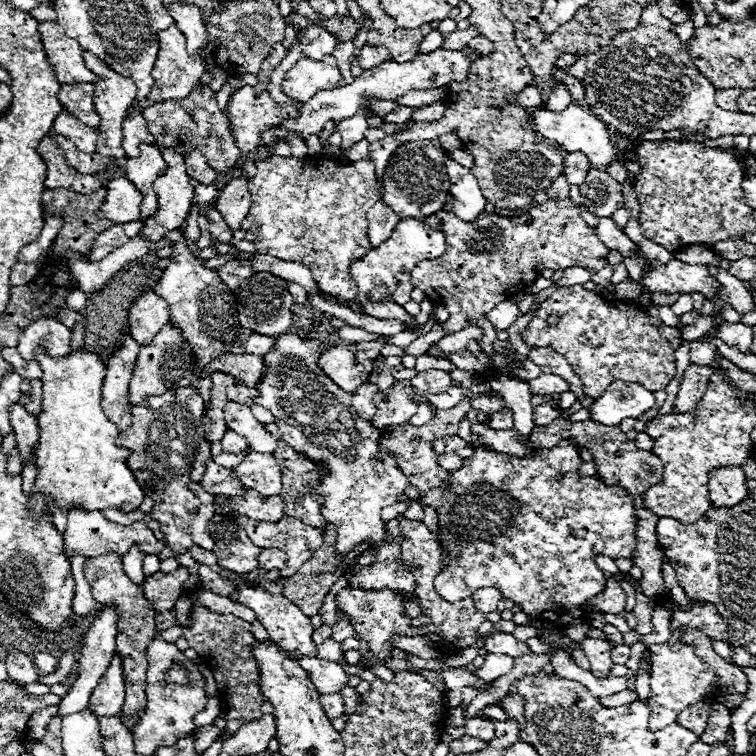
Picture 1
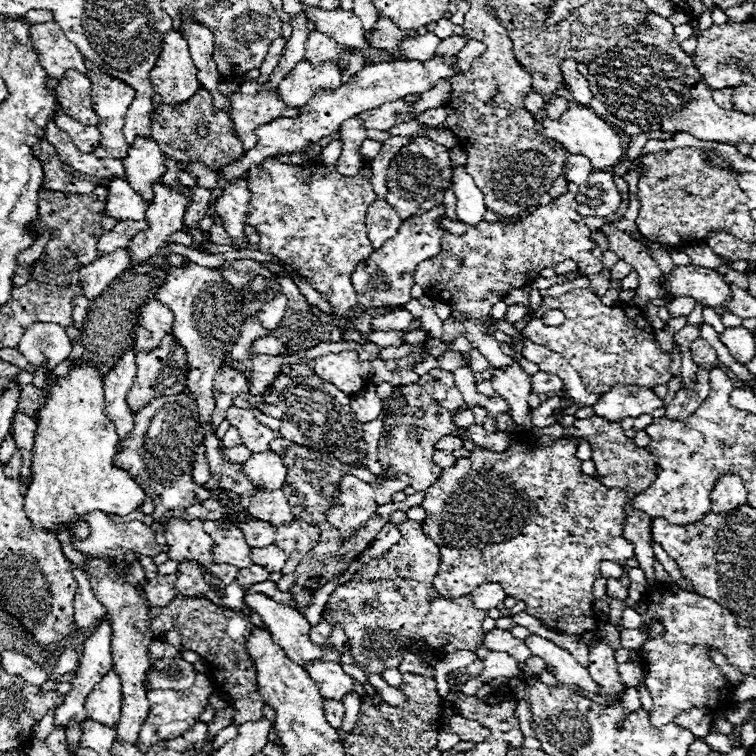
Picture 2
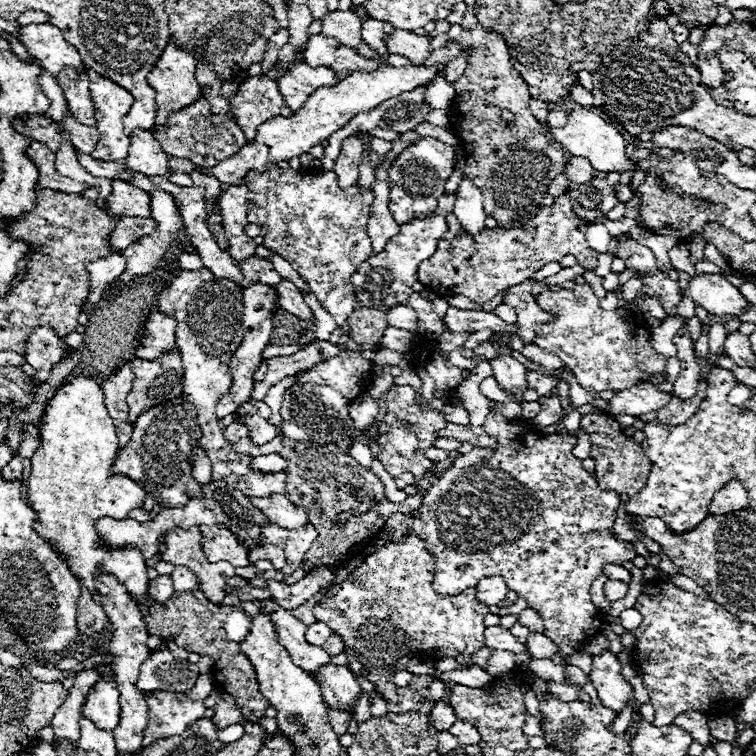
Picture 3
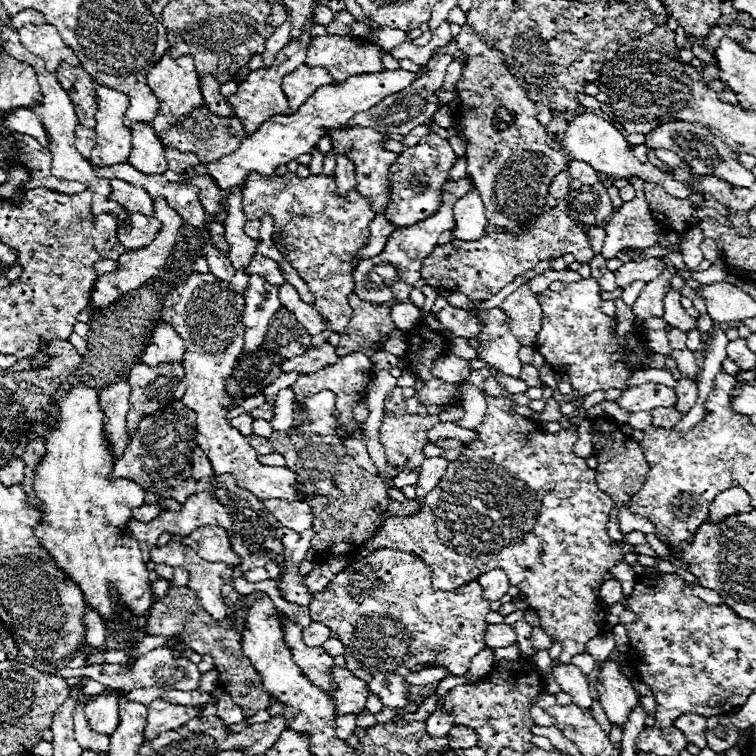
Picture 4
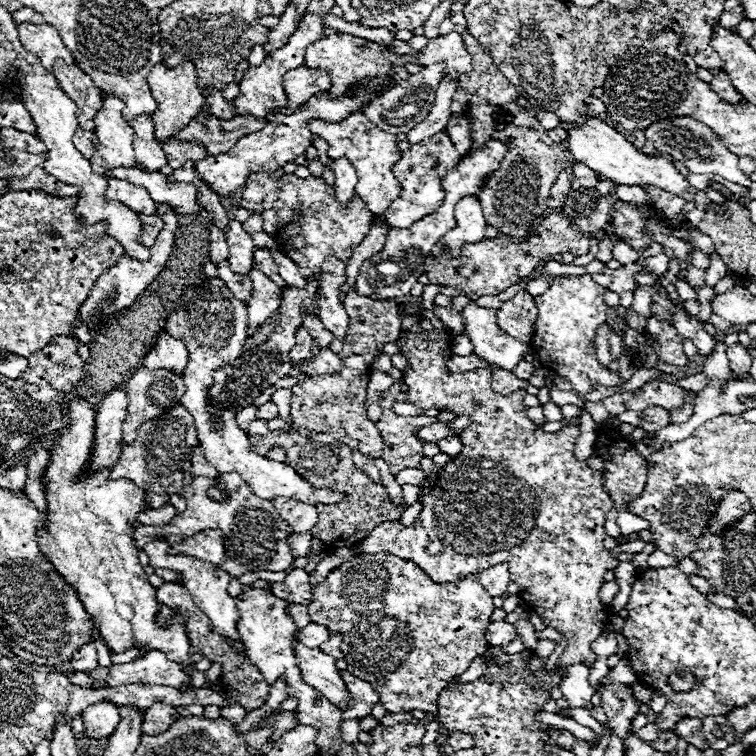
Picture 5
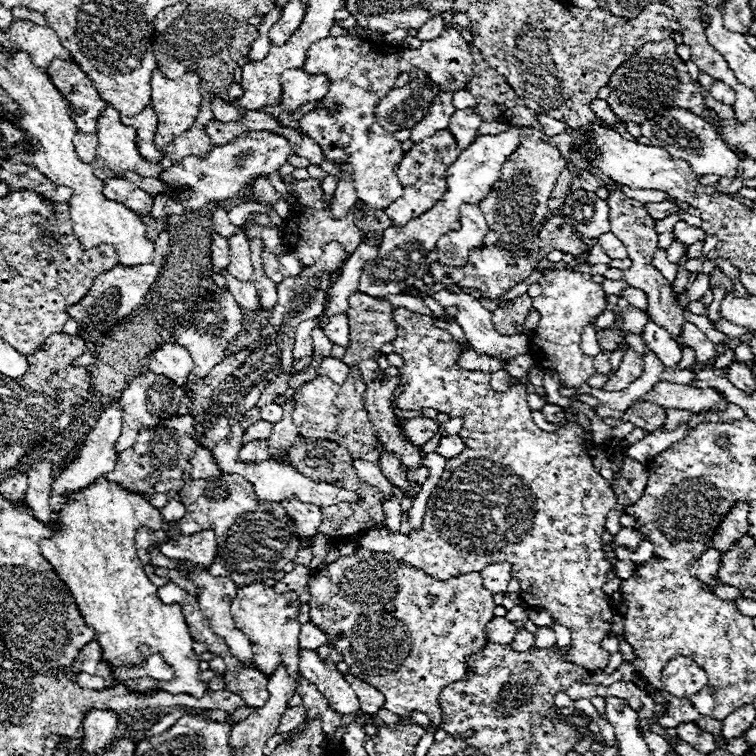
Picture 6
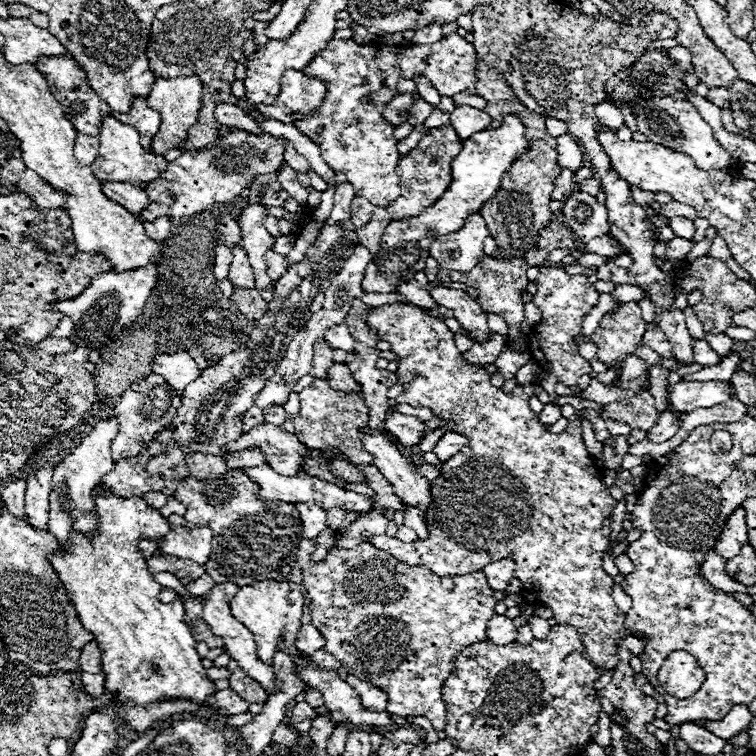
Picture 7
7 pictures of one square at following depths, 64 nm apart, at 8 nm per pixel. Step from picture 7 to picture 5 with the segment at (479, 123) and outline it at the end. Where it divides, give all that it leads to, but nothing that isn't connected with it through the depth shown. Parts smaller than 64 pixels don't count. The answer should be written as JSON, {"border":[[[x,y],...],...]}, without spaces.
{"border":[[[452,114],[452,118],[448,120],[448,124],[444,128],[444,132],[450,136],[450,140],[454,140],[454,148],[458,148],[460,156],[464,156],[472,146],[470,126],[472,126],[472,120],[466,114]]]}

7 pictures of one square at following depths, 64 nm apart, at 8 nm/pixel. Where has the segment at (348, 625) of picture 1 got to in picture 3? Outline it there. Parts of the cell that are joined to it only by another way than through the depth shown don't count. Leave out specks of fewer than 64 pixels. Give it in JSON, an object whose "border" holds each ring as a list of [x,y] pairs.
{"border":[[[332,634],[332,636],[324,642],[322,648],[326,648],[326,652],[330,652],[330,656],[338,656],[338,654],[344,652],[344,640],[342,640],[338,634]]]}

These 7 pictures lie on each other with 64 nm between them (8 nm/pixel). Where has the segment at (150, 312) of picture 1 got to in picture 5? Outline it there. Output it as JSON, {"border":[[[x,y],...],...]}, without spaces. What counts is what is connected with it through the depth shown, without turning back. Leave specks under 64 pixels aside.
{"border":[[[162,332],[156,338],[156,344],[150,348],[150,352],[144,356],[144,366],[150,370],[166,368],[182,374],[186,364],[188,364],[188,350],[184,342],[170,336],[168,332]]]}

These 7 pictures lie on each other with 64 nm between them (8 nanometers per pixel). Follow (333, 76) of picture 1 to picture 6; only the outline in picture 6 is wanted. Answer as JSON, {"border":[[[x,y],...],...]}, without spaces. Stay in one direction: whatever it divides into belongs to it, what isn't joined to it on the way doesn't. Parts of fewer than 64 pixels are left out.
{"border":[[[302,68],[286,70],[282,76],[282,104],[262,108],[264,114],[280,116],[282,112],[294,112],[296,108],[322,100],[330,88],[330,80],[324,74],[308,74]]]}

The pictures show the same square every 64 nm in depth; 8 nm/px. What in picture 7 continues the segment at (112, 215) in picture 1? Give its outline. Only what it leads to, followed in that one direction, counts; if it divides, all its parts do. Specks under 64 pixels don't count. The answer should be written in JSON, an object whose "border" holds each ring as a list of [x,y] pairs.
{"border":[[[104,182],[102,192],[110,200],[122,204],[126,210],[134,212],[134,216],[138,212],[142,212],[144,208],[148,208],[148,204],[150,204],[150,198],[146,196],[146,192],[136,188],[136,186],[132,186],[130,182]]]}

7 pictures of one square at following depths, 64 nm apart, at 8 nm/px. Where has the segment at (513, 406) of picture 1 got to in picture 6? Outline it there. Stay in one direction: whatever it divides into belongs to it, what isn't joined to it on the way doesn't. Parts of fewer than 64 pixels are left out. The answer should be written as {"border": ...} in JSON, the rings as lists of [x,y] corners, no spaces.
{"border":[[[440,290],[434,294],[434,300],[438,300],[438,304],[442,304],[442,308],[450,308],[450,306],[458,306],[458,324],[460,328],[464,330],[464,336],[466,340],[470,342],[470,346],[480,352],[480,354],[486,354],[486,356],[494,356],[498,358],[500,362],[506,362],[506,360],[514,360],[516,356],[524,356],[530,352],[530,338],[528,336],[502,336],[496,332],[494,324],[492,324],[492,312],[482,308],[480,302],[468,294],[450,294],[446,290]]]}

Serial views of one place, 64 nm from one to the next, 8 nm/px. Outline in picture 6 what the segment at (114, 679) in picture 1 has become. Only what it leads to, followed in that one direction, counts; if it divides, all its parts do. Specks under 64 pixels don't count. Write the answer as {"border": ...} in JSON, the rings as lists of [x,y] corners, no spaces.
{"border":[[[92,708],[82,720],[84,728],[84,742],[82,752],[92,754],[100,748],[106,748],[112,744],[112,740],[118,734],[118,714],[114,710],[98,710]]]}

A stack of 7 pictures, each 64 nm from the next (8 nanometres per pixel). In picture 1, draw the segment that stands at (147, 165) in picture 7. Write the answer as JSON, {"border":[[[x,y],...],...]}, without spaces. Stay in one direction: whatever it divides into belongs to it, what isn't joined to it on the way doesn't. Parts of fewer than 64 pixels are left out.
{"border":[[[84,50],[84,62],[86,66],[98,76],[98,84],[96,84],[96,96],[94,96],[94,106],[96,112],[100,114],[100,126],[98,126],[98,144],[96,144],[96,152],[100,156],[108,156],[108,158],[124,158],[124,150],[122,150],[122,122],[124,122],[124,114],[130,108],[130,104],[136,100],[136,86],[126,78],[120,76],[118,72],[114,72],[104,60],[100,60],[98,56],[94,56],[92,52]]]}

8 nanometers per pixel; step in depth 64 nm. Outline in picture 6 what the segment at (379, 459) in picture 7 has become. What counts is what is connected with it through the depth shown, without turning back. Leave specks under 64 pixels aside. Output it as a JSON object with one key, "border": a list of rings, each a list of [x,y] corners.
{"border":[[[378,444],[378,448],[380,448],[380,468],[382,468],[384,476],[386,476],[392,484],[396,484],[396,486],[402,488],[404,492],[408,492],[410,496],[416,496],[416,492],[420,490],[420,486],[406,480],[404,472],[406,472],[408,468],[404,468],[404,466],[398,462],[398,458],[394,458],[392,454],[384,454],[382,444]]]}

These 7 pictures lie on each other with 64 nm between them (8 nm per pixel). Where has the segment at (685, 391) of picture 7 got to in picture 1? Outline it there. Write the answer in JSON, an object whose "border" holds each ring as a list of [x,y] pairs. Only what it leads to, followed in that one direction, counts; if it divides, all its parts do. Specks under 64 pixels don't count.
{"border":[[[614,382],[588,410],[592,420],[606,426],[618,426],[624,418],[640,418],[642,412],[654,406],[654,402],[654,394],[642,388],[642,384]]]}

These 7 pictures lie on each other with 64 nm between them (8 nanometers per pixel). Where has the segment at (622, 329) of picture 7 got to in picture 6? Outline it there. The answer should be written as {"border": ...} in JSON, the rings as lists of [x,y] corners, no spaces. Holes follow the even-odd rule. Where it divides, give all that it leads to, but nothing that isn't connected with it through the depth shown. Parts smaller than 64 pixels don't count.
{"border":[[[628,306],[626,310],[622,310],[622,320],[624,320],[624,328],[634,334],[642,334],[646,326],[646,314],[634,306]],[[612,326],[610,330],[606,330],[606,332],[598,332],[598,342],[600,342],[600,346],[602,346],[608,354],[612,354],[612,350],[614,350],[618,344],[626,344],[624,338],[620,336],[620,330],[616,330],[614,326]]]}

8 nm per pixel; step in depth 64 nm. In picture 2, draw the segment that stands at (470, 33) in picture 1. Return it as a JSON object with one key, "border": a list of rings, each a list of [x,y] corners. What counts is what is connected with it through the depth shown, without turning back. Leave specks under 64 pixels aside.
{"border":[[[450,36],[450,38],[444,38],[442,42],[440,42],[440,46],[436,48],[436,54],[438,56],[442,56],[442,54],[458,54],[464,46],[466,46],[466,42],[468,42],[468,38],[464,38],[464,36]]]}

